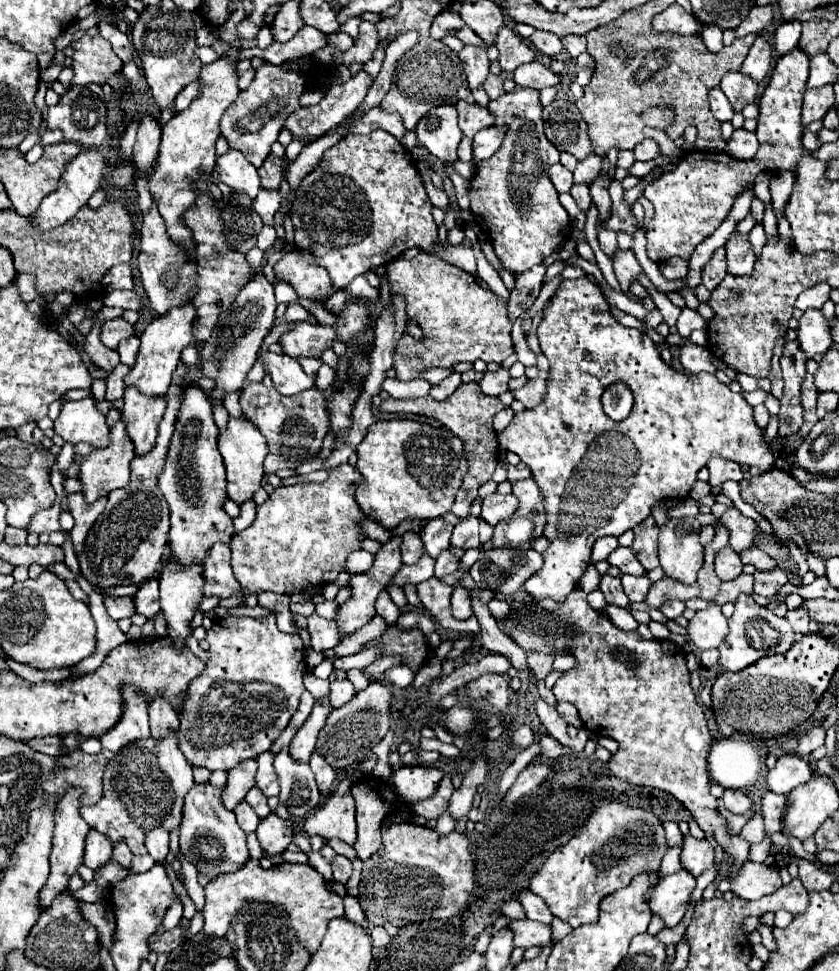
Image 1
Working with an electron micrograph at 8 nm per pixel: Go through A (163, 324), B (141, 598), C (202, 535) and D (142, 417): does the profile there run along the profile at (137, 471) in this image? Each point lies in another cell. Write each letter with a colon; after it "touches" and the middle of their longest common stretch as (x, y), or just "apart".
A: touches (171, 379)
B: touches (148, 580)
C: touches (162, 467)
D: touches (157, 429)

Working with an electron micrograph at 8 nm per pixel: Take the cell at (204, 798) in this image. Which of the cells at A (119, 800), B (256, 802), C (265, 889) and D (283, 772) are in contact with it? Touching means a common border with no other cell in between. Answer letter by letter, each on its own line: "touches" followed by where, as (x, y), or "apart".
A: touches (183, 804)
B: apart
C: touches (230, 872)
D: apart

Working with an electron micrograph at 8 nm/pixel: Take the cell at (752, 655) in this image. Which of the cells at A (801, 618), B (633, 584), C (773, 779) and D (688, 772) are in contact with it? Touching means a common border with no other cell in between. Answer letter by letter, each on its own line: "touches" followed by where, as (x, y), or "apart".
A: touches (789, 623)
B: apart
C: apart
D: apart

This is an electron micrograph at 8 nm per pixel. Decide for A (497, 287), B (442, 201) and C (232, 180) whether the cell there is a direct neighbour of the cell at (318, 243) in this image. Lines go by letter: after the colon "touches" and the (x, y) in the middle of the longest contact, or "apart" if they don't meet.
A: touches (475, 260)
B: touches (426, 191)
C: apart

